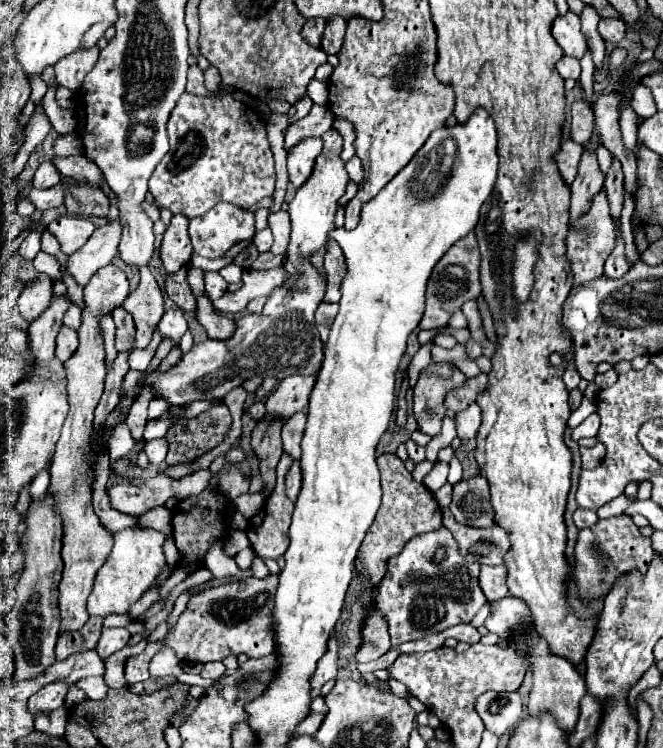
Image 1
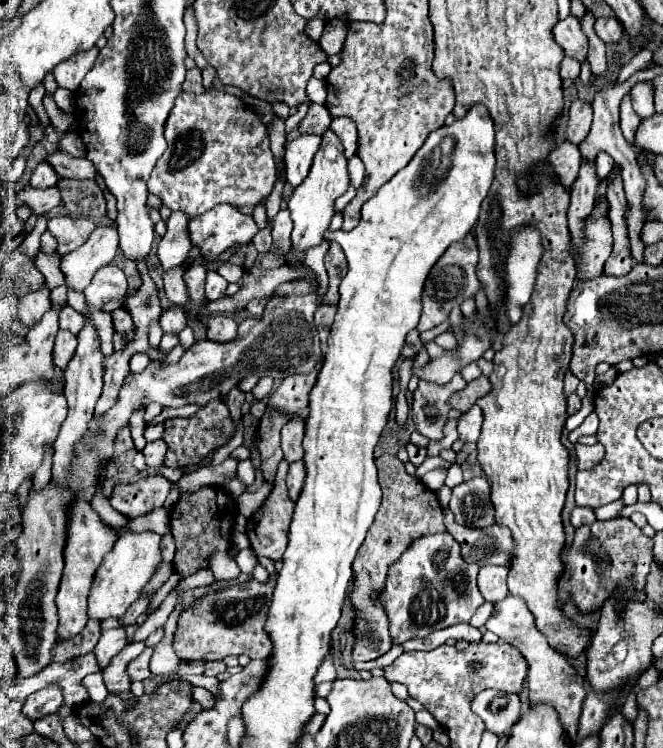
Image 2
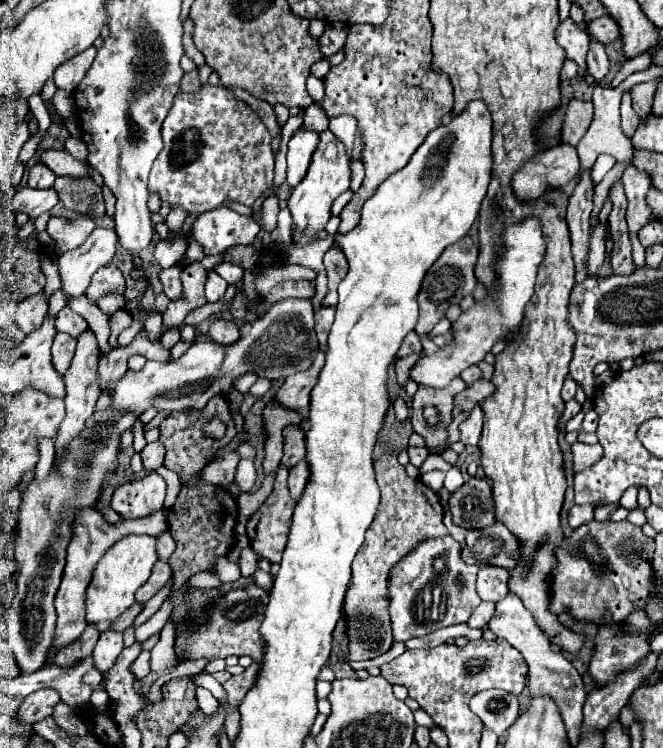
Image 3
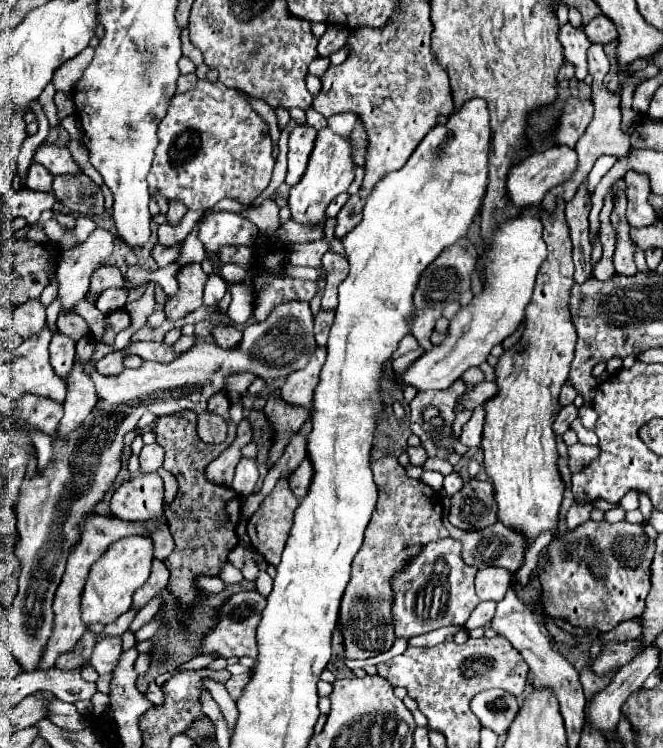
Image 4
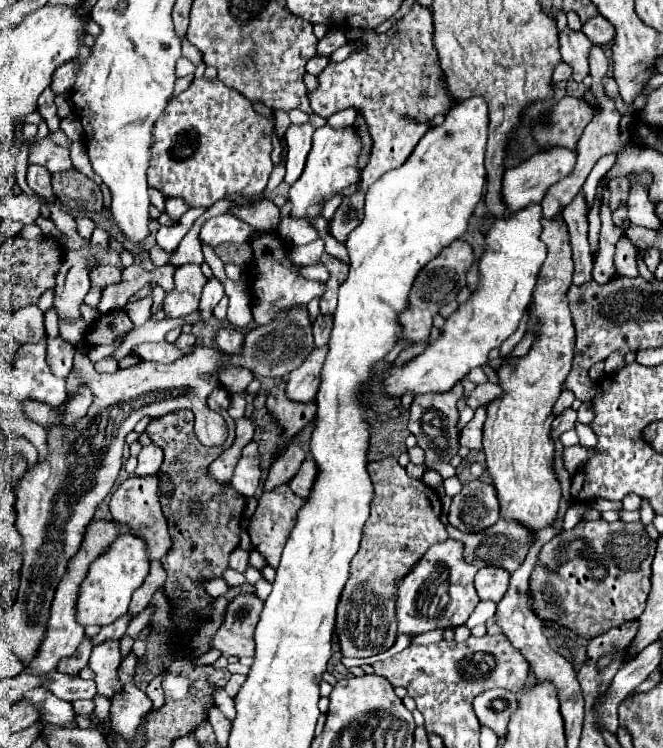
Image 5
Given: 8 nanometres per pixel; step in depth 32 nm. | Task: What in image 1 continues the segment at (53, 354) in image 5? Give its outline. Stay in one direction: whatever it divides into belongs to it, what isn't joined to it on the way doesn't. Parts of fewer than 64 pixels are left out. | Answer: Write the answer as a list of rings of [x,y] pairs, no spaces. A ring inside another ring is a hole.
[[[62,326],[58,332],[58,338],[56,338],[56,356],[62,362],[66,362],[76,348],[78,348],[78,332],[68,326]]]

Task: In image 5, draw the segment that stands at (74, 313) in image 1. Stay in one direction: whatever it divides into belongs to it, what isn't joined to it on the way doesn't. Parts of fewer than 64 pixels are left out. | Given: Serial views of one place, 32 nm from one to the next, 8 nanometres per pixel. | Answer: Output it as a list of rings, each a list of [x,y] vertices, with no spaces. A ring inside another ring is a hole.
[[[80,318],[76,322],[60,322],[60,336],[68,342],[72,342],[74,346],[84,338],[84,334],[88,332],[88,324]]]

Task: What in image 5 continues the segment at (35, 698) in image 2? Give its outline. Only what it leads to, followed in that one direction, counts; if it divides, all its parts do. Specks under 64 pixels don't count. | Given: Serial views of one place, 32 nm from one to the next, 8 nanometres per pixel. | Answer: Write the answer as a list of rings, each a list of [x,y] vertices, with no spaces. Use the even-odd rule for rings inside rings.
[[[24,700],[24,702],[18,702],[16,706],[12,706],[12,712],[10,712],[12,732],[28,728],[38,720],[40,720],[40,710],[30,700]]]

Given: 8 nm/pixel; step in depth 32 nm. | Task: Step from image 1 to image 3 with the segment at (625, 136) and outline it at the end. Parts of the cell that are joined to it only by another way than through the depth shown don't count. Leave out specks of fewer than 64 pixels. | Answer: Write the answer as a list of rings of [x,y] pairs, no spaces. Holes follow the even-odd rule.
[[[630,92],[624,94],[620,112],[622,112],[622,132],[630,138],[630,136],[636,132],[638,124],[640,124],[640,116],[632,110],[632,98],[630,98]]]

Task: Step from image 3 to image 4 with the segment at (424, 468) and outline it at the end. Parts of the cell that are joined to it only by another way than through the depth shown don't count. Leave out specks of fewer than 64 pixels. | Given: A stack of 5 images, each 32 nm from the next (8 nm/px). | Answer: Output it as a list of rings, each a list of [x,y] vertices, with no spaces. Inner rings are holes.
[[[428,458],[428,460],[424,462],[422,470],[438,470],[438,472],[442,472],[442,474],[448,474],[448,472],[452,472],[454,468],[452,468],[452,464],[448,464],[446,460],[440,460],[440,458]]]

